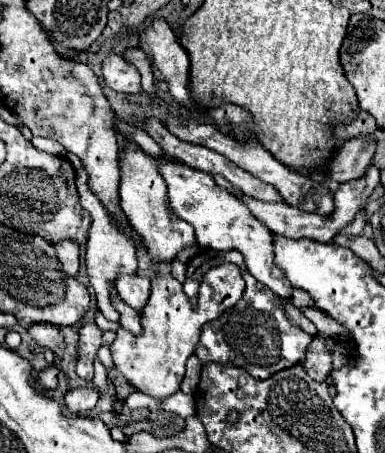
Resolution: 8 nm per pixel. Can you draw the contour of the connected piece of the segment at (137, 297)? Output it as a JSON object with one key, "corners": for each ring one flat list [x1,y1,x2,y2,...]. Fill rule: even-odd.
{"corners":[[134,273,134,275,118,275,116,277,118,295,136,311,142,313,148,297,150,297,150,279]]}

